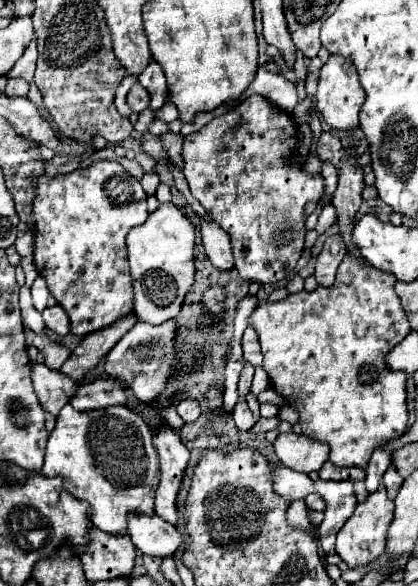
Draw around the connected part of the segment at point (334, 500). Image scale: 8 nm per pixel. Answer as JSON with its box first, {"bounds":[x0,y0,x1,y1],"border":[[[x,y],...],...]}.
{"bounds":[301,473,357,553],"border":[[[301,473],[301,495],[319,493],[325,497],[325,521],[319,527],[319,539],[325,543],[325,553],[335,551],[335,535],[353,515],[357,499],[351,481],[311,481],[309,475]]]}

